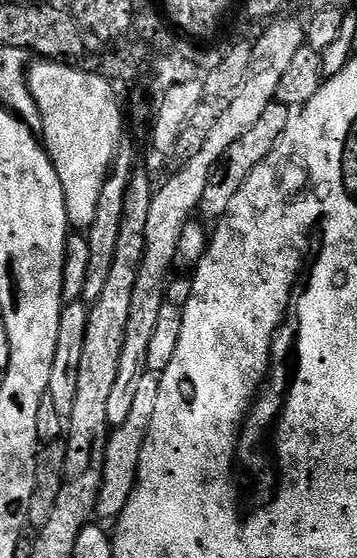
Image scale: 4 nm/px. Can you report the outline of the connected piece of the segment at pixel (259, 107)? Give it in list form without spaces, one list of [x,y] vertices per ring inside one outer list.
[[[278,18],[270,22],[269,27],[253,43],[253,64],[249,70],[247,81],[243,89],[239,89],[239,97],[231,101],[227,113],[219,117],[215,129],[211,129],[211,137],[203,141],[203,149],[195,153],[195,157],[184,160],[181,168],[166,181],[156,188],[151,201],[151,214],[147,217],[147,237],[145,238],[145,252],[141,268],[137,271],[135,281],[135,297],[131,297],[131,321],[127,325],[127,337],[123,345],[123,357],[119,361],[119,377],[115,377],[115,386],[111,389],[111,397],[107,397],[107,421],[110,428],[123,425],[135,402],[135,389],[137,380],[143,374],[147,345],[151,345],[151,333],[155,333],[155,321],[159,321],[159,309],[167,301],[165,290],[169,287],[169,274],[177,263],[177,250],[179,237],[183,237],[183,229],[191,221],[189,215],[196,212],[201,206],[203,189],[207,189],[207,181],[211,177],[213,167],[239,141],[260,115],[265,112],[267,105],[271,105],[277,98],[279,81],[291,65],[291,57],[299,53],[301,47],[307,43],[307,27],[304,22],[297,19]]]

